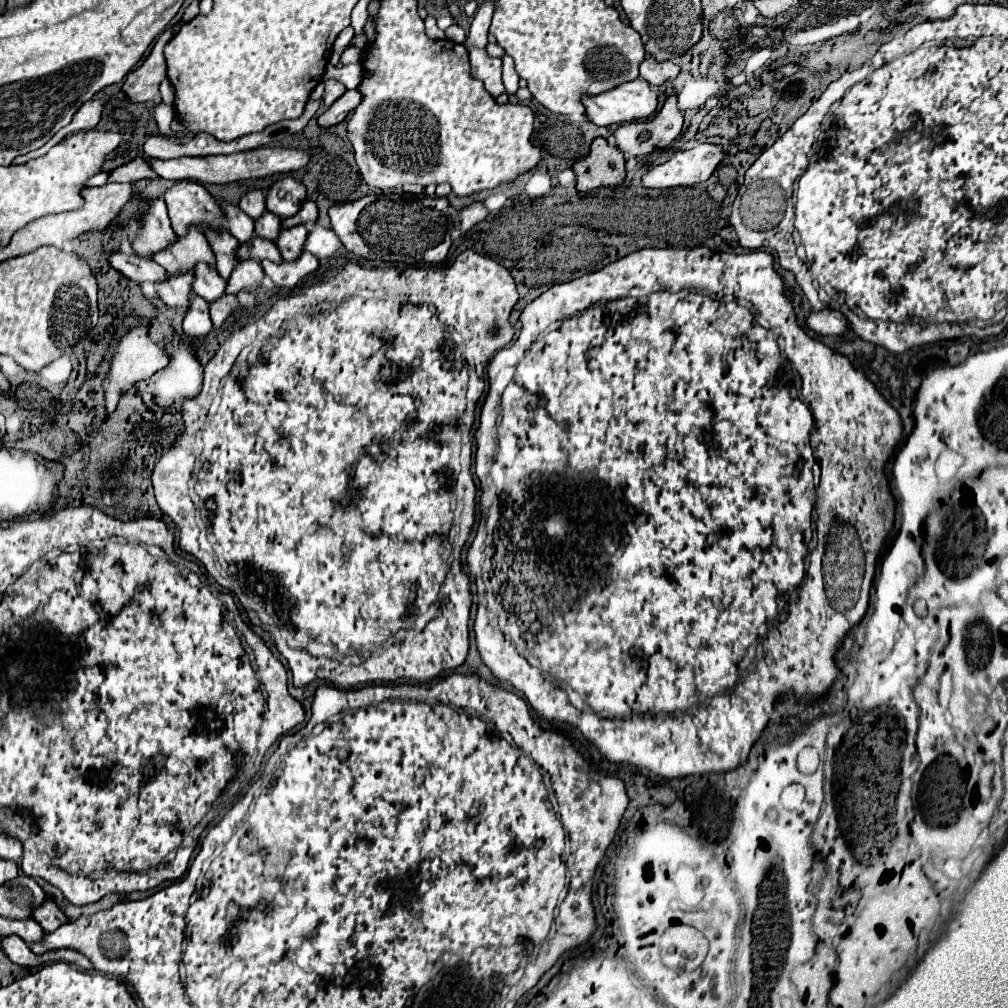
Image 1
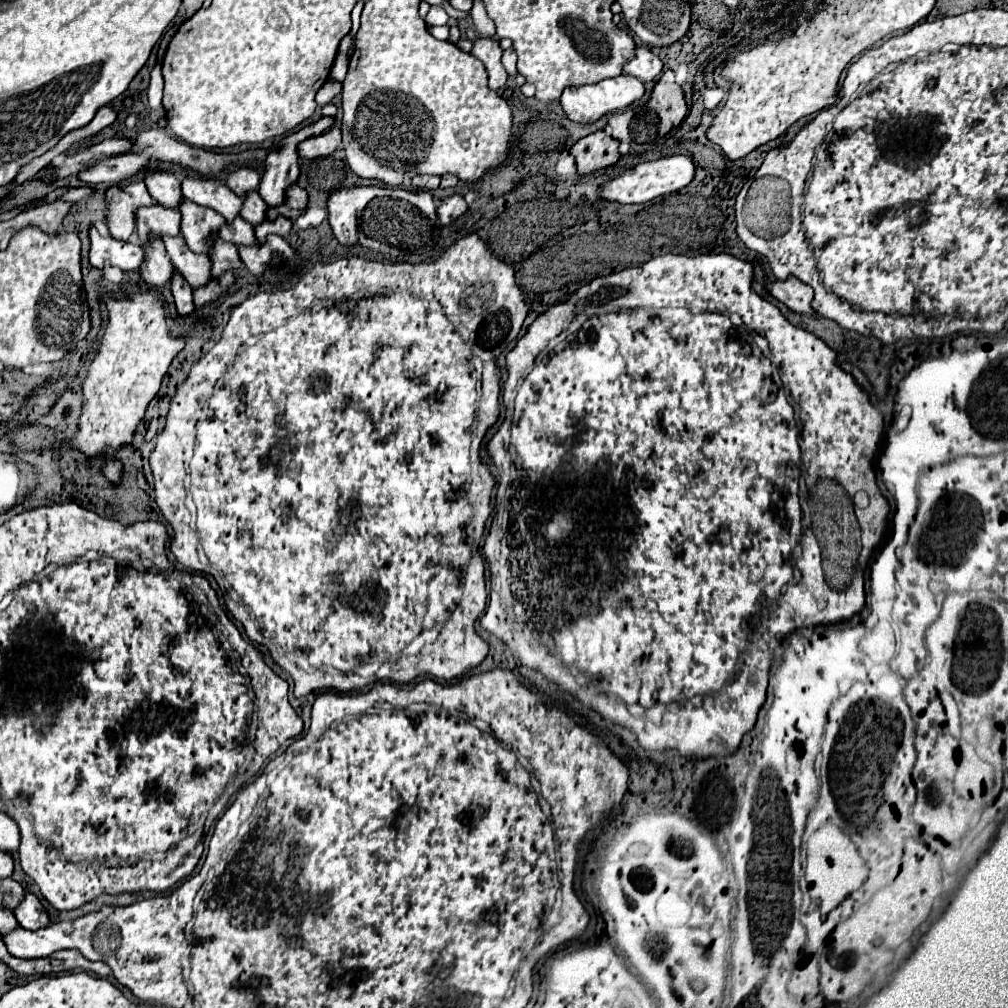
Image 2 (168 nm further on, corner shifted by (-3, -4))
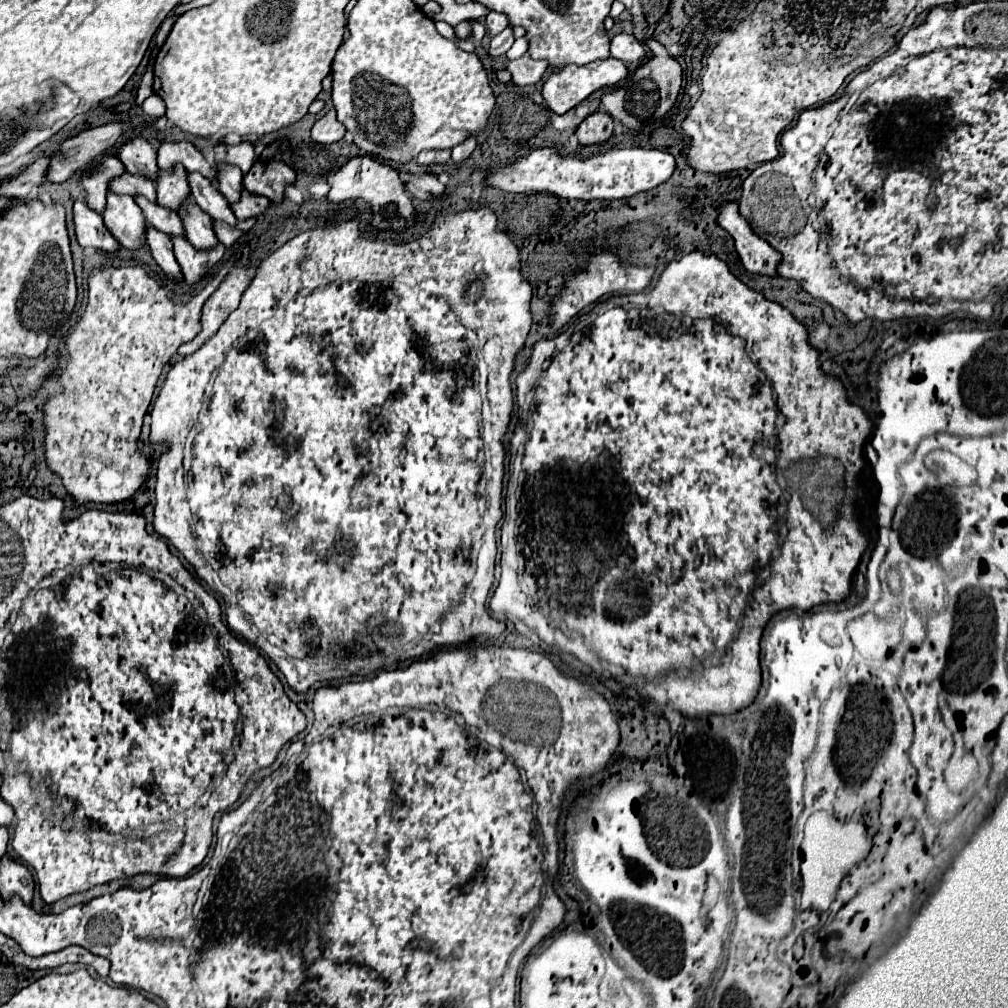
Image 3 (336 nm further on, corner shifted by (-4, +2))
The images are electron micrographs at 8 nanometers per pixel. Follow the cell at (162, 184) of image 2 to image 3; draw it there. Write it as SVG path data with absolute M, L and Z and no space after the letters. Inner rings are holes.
M135 137L135 139L127 141L127 143L123 143L117 149L115 155L119 157L119 161L125 165L125 171L129 171L129 173L145 175L151 181L159 175L155 147L143 137Z

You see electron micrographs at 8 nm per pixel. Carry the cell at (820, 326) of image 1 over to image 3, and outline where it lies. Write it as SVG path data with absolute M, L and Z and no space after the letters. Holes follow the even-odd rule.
M723 201L719 205L717 223L733 237L737 255L747 271L761 275L777 275L777 263L781 255L765 239L753 233L749 223L739 215L737 203Z

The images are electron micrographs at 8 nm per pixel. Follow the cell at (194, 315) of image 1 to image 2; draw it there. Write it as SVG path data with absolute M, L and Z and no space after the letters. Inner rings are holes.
M176 271L174 277L172 277L172 295L174 295L174 301L176 301L176 309L182 317L188 317L194 313L194 291L192 287L182 279L182 275Z

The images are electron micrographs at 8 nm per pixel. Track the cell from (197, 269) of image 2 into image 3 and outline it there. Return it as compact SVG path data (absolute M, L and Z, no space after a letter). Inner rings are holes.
M135 195L133 199L135 199L135 203L139 203L139 207L141 207L143 215L147 217L149 225L153 225L155 229L159 229L159 231L163 231L167 235L183 235L179 215L173 209L161 207L157 203L151 203L143 195Z

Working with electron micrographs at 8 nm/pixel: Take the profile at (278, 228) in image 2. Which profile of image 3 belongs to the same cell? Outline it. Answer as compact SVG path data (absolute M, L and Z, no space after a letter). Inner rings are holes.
M243 189L243 197L239 197L239 201L235 205L231 205L231 211L235 213L235 217L239 221L243 221L247 217L257 217L267 207L269 207L269 199L267 197L255 195L255 193L247 193L247 189Z

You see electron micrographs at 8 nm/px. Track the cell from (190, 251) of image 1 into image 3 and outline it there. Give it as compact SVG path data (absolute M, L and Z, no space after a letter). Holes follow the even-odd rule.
M123 173L123 177L117 177L111 181L111 189L115 193L123 195L145 195L149 201L155 201L155 183L151 179L133 175L133 173Z

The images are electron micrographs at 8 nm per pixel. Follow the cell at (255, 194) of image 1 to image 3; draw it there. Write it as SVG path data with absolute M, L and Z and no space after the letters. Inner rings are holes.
M241 141L237 145L219 143L215 145L215 161L217 163L231 163L237 165L243 173L247 173L255 161L253 145L249 141Z

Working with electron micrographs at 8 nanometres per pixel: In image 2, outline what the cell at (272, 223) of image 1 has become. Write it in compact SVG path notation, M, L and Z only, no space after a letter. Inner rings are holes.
M252 191L246 199L244 199L244 207L242 207L242 219L246 219L252 225L262 223L262 219L266 219L266 203L262 201L262 197L258 195L258 191Z

